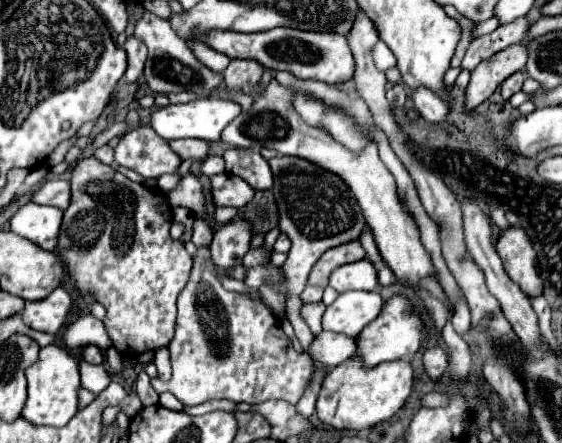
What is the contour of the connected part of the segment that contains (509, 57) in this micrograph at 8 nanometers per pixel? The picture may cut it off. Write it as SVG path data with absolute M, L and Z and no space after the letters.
M517 42L517 46L509 46L501 50L489 60L483 60L471 72L469 86L465 88L465 110L467 112L475 110L481 102L485 102L505 78L525 68L525 62L529 56L527 44L529 42Z

